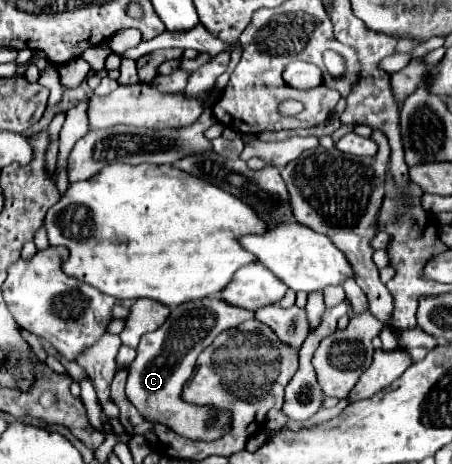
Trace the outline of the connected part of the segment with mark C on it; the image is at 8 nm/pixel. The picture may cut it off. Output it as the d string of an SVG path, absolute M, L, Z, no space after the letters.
M203 297L193 299L187 303L181 303L171 309L171 315L167 321L151 333L145 333L141 337L141 343L137 347L137 357L133 365L129 367L127 377L127 399L137 405L139 413L149 421L163 421L171 423L171 429L187 439L219 439L229 429L229 413L225 409L212 413L212 408L205 405L187 403L181 399L181 387L187 379L187 375L193 373L195 361L199 353L213 343L213 339L225 331L241 325L247 319L253 319L255 313L233 307L217 297Z

